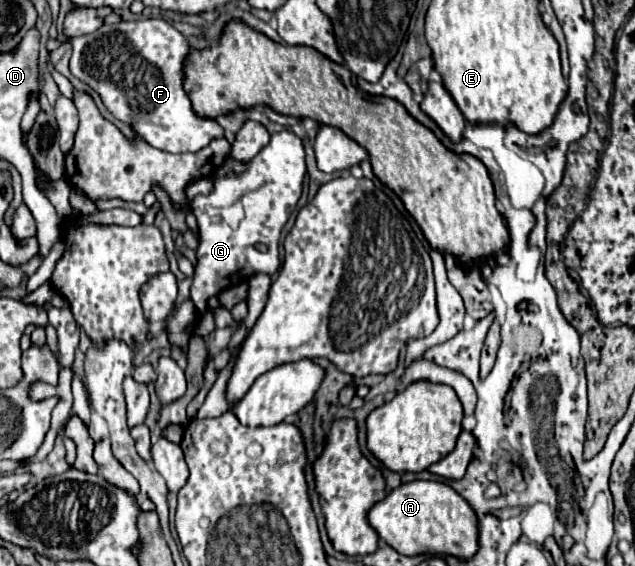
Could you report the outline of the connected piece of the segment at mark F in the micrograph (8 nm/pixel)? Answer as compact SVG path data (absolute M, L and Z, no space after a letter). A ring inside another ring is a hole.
M164 19L102 25L90 35L72 39L72 49L70 71L98 91L108 111L128 123L152 147L170 153L188 153L200 151L212 139L224 137L218 121L200 119L192 113L180 81L180 69L190 45Z

